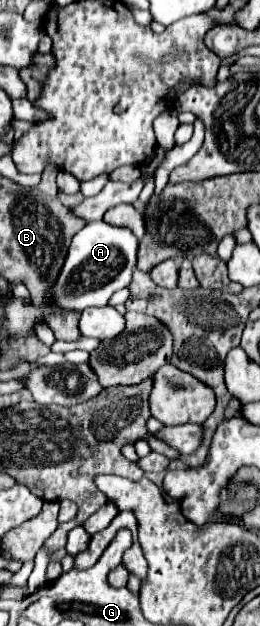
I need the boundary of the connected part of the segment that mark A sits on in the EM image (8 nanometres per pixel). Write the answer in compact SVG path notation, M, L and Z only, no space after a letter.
M103 220L89 222L73 236L67 260L53 288L53 302L59 310L83 310L87 306L107 306L113 292L129 286L133 268L137 264L139 240L125 228L111 226Z

